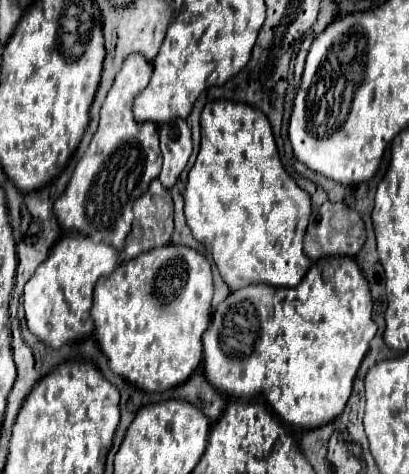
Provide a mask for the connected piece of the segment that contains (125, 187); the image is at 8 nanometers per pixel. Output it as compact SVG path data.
M131 53L121 65L113 87L101 105L97 133L79 159L67 189L53 205L53 213L65 231L75 229L81 235L87 235L93 241L109 243L115 249L125 247L125 237L131 231L133 203L159 175L163 161L157 125L137 123L131 111L135 97L147 87L151 73L153 67L143 53Z

